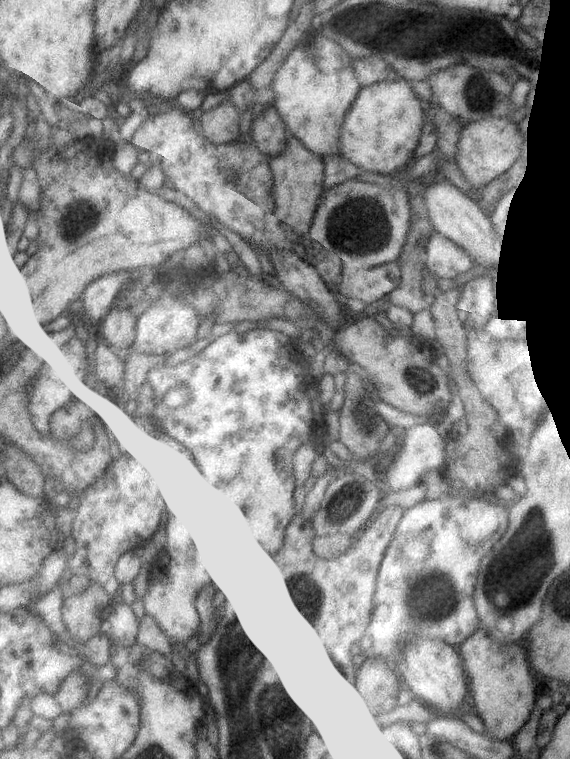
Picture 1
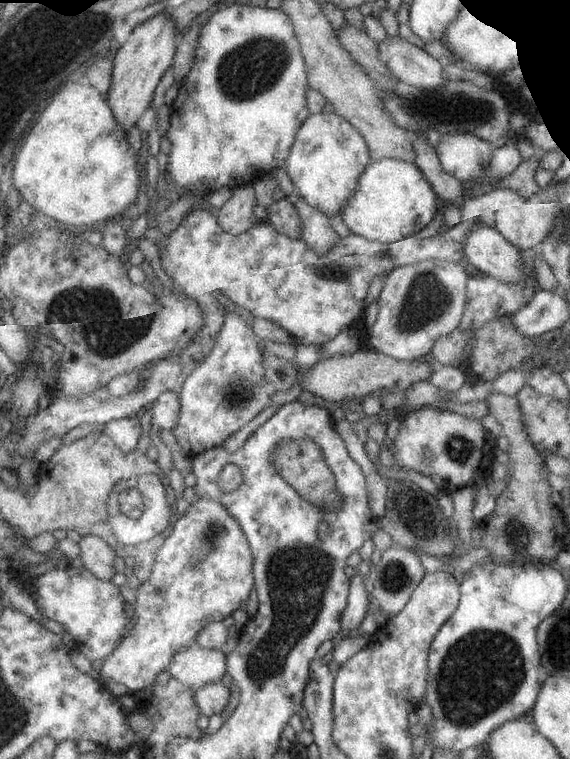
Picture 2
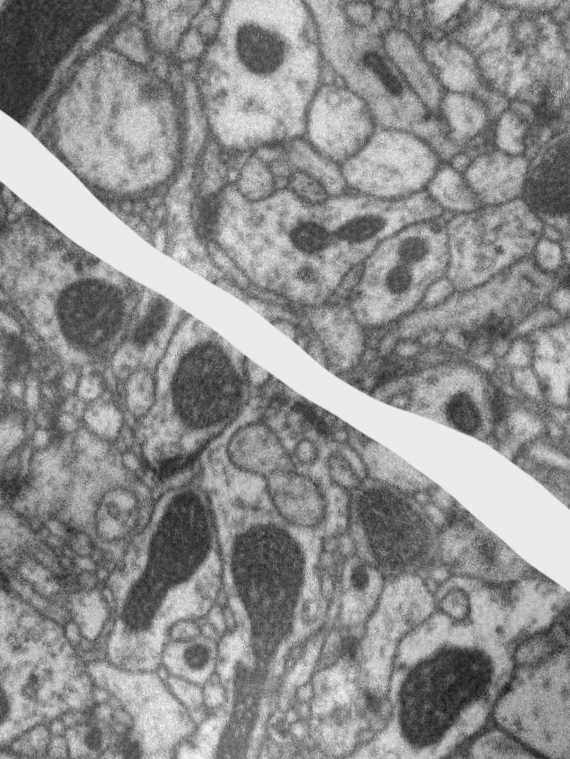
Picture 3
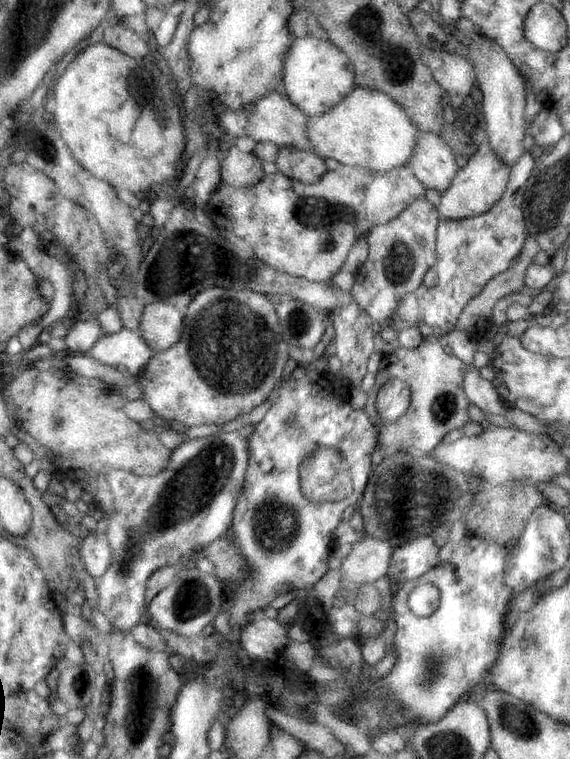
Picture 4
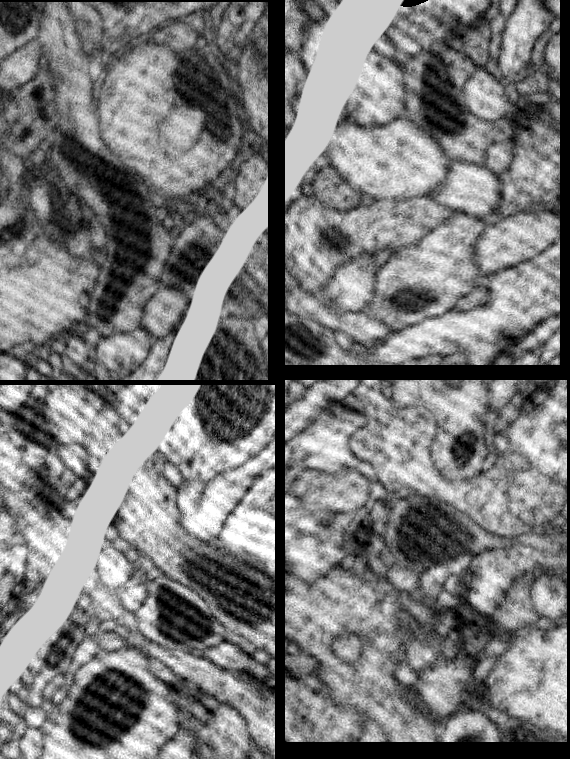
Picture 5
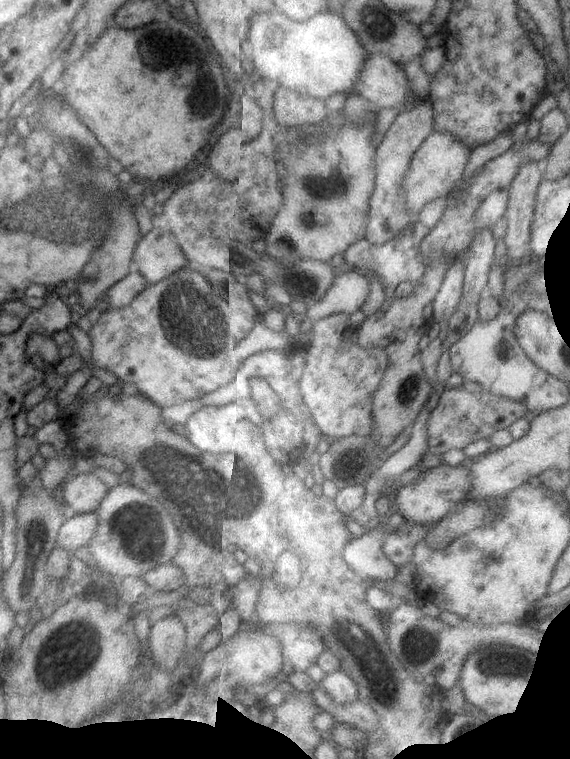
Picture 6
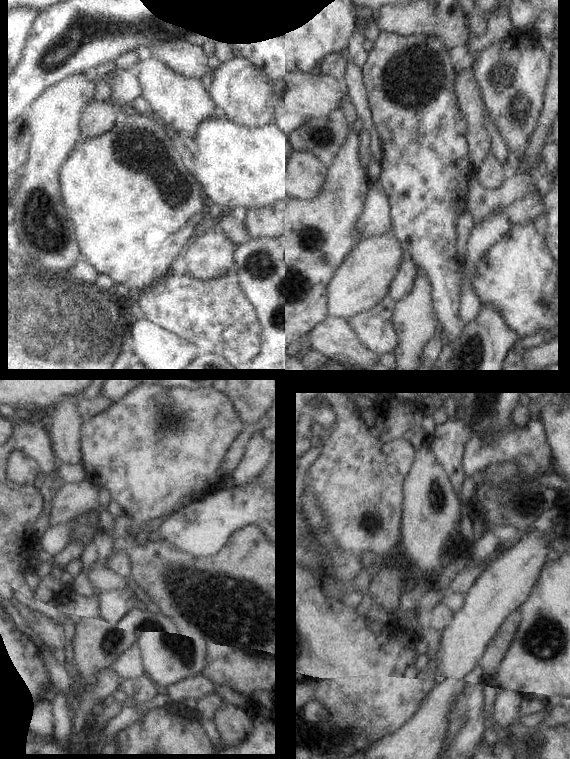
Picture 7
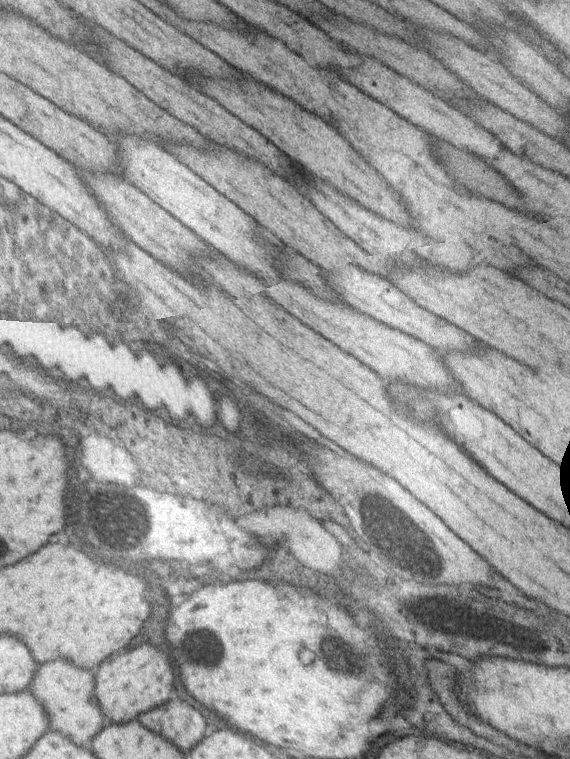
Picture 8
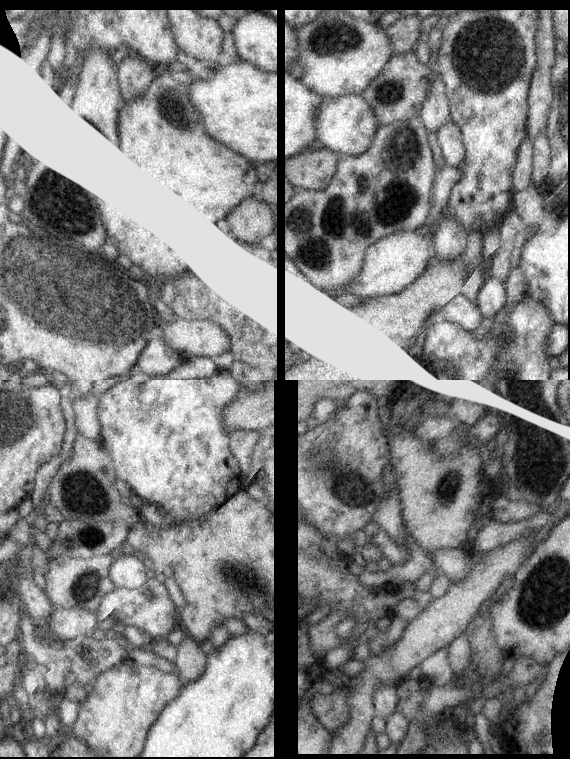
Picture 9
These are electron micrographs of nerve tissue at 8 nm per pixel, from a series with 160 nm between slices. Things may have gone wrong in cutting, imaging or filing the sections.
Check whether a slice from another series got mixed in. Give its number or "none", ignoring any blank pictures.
8

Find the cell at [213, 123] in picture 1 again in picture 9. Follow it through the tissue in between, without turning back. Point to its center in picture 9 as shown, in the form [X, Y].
[251, 220]

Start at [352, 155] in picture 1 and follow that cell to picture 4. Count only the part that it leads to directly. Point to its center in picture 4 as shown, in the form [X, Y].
[369, 131]

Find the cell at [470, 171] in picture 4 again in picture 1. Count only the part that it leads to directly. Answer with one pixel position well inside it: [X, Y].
[486, 149]

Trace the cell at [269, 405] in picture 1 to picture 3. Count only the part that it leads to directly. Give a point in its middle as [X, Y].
[270, 574]

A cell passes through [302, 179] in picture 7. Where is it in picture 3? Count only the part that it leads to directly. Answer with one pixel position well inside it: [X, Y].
[447, 186]

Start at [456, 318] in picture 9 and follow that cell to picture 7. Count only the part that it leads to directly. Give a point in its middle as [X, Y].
[375, 332]

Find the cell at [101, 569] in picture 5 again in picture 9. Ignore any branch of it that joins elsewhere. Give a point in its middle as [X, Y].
[131, 571]

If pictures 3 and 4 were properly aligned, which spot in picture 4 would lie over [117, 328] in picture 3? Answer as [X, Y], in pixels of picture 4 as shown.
[130, 276]

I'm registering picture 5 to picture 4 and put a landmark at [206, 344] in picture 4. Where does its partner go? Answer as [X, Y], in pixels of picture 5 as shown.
[207, 370]

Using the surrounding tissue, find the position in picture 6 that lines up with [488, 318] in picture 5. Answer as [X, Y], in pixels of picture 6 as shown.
[435, 238]

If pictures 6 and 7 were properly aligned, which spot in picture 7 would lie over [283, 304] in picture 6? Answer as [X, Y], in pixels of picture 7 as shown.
[260, 400]

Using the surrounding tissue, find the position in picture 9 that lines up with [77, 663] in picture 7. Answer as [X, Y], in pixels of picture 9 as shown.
[32, 610]

